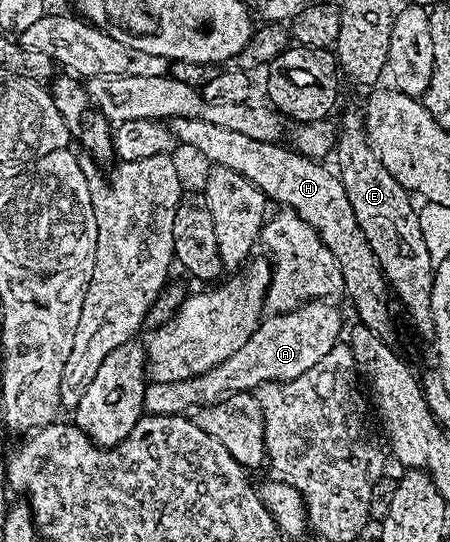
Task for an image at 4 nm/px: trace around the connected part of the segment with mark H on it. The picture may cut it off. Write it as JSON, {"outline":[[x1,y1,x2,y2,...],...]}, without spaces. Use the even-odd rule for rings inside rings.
{"outline":[[174,116,169,126,178,144,188,144,200,150,211,165,228,170,236,170,236,174,244,174,248,182,252,182,264,193,267,201,294,211,323,240,328,249,335,255,343,275,345,295,350,295,354,303,357,319,368,330,376,330,382,337,393,337,394,312,390,309,392,293,386,283,378,260,372,254,372,246,368,246,368,238,364,238,364,230,360,230,360,222,356,222,356,214,352,214,352,202,348,202,348,194,344,194,341,176,325,168,325,163,309,156,303,156,293,147,285,148,282,142,257,140,248,138,248,134,239,134,237,130,228,130,225,126,216,126,216,122,196,118,180,118]]}

